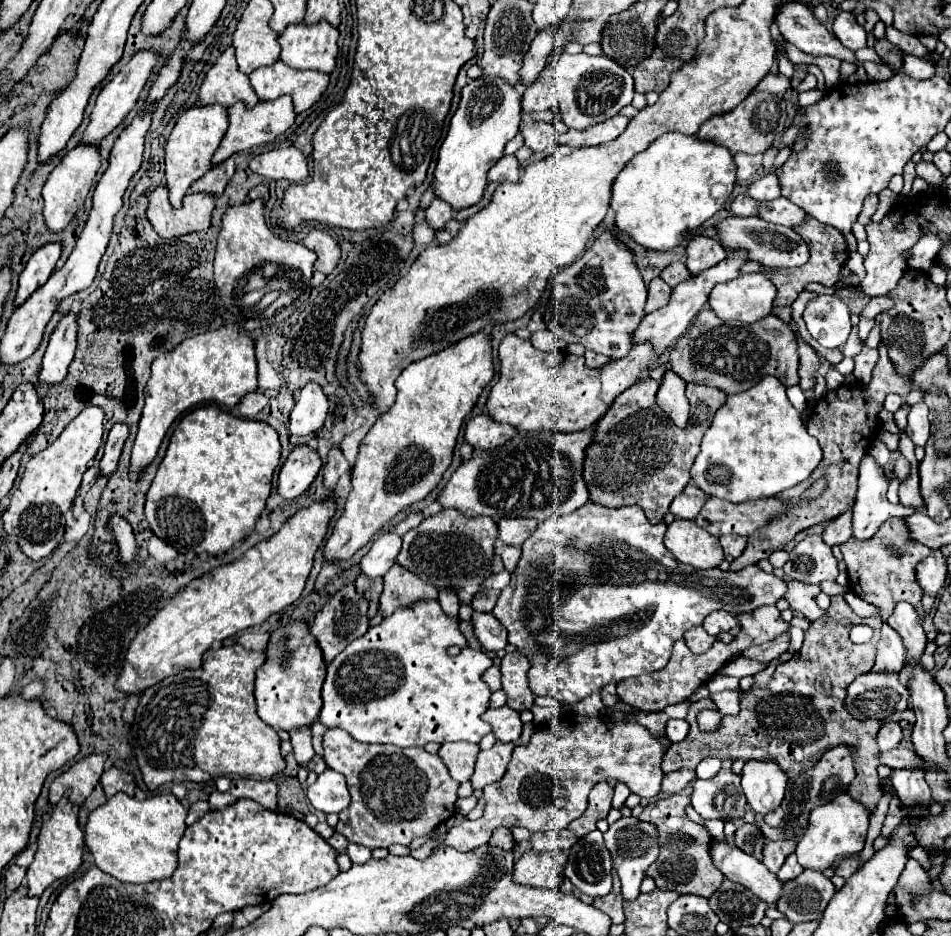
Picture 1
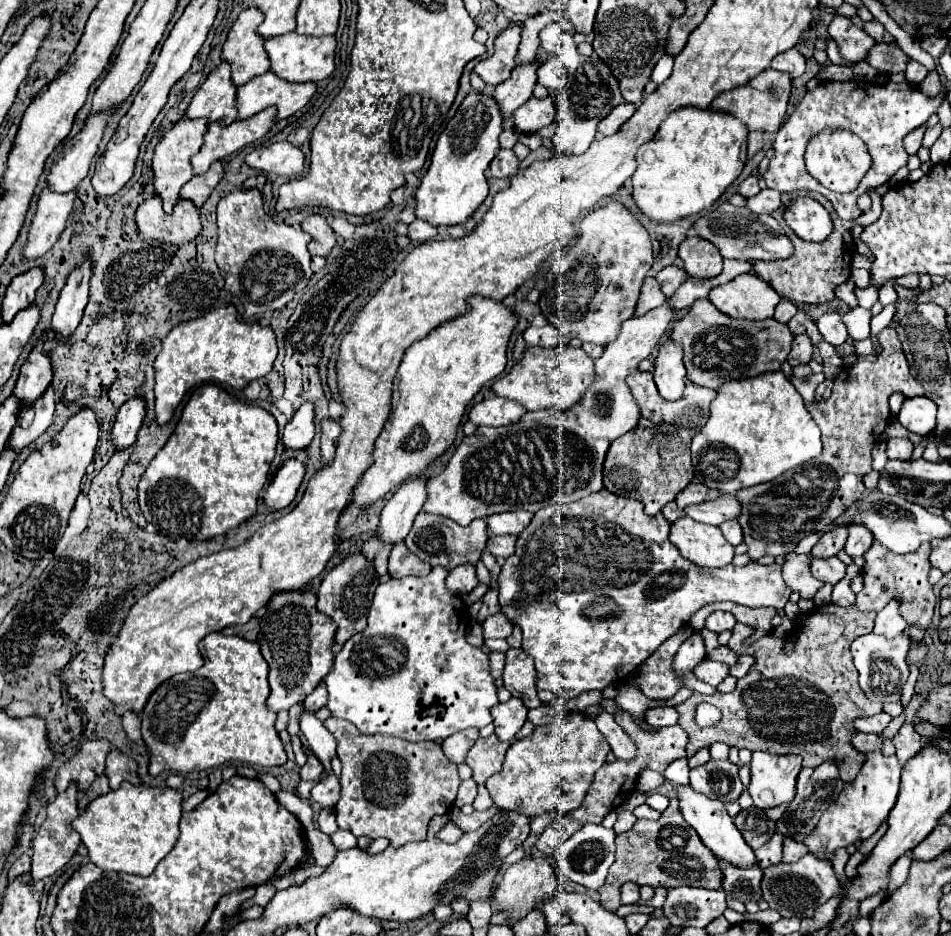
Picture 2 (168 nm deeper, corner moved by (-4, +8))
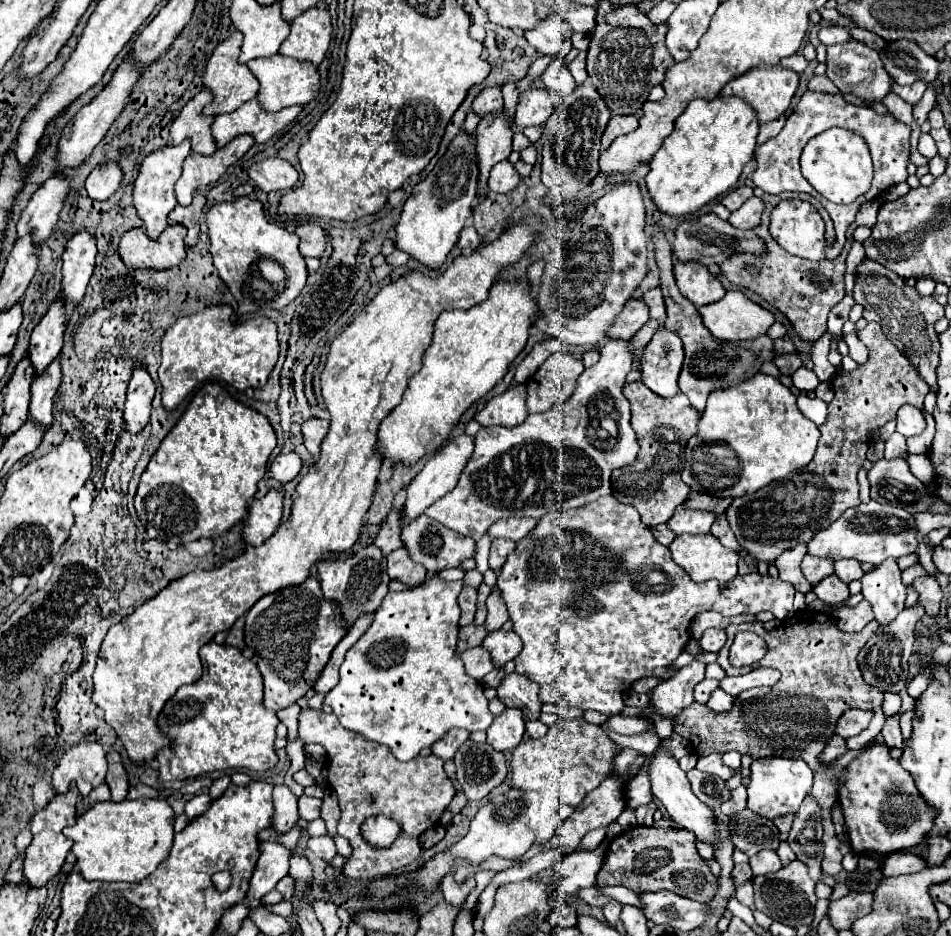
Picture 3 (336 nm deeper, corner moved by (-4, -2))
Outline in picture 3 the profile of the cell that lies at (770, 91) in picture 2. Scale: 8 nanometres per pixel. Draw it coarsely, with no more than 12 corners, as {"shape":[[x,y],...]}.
{"shape":[[780,65],[730,81],[720,97],[738,97],[766,125],[784,115],[798,75]]}

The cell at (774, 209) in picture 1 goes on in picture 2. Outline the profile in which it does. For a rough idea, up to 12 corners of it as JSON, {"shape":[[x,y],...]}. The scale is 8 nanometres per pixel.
{"shape":[[764,187],[746,199],[752,213],[772,213],[780,207],[780,191]]}

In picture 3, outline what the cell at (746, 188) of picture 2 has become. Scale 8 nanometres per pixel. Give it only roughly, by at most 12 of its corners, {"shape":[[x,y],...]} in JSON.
{"shape":[[738,187],[728,193],[722,203],[736,211],[754,195],[750,187]]}

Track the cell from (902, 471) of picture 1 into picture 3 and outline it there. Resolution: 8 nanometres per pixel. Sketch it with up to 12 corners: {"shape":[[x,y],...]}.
{"shape":[[892,433],[886,441],[886,459],[906,457],[906,439]]}

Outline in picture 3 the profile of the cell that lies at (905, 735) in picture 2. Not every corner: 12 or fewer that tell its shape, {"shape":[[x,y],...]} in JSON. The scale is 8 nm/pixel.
{"shape":[[886,719],[882,735],[888,747],[904,747],[900,725]]}

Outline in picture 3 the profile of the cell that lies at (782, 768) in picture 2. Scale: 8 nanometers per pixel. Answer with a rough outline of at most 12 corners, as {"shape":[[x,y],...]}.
{"shape":[[802,759],[750,765],[748,809],[760,817],[796,813],[812,789]]}

